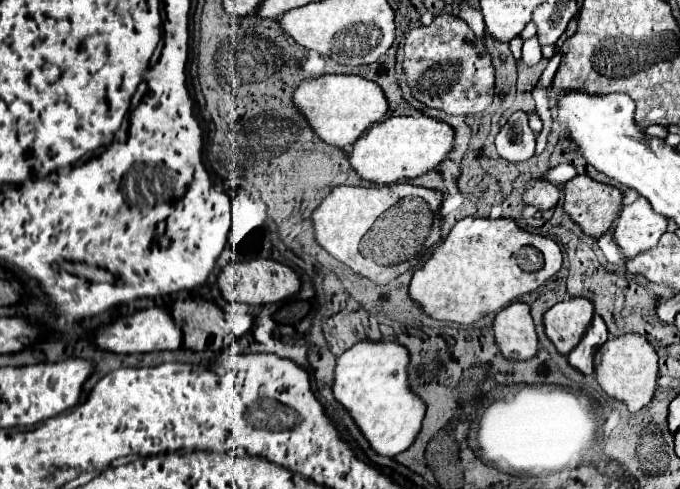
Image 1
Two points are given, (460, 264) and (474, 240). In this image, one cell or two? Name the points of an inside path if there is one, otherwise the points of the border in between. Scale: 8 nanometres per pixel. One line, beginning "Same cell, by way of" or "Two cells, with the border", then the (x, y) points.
Same cell, by way of (469, 253)

